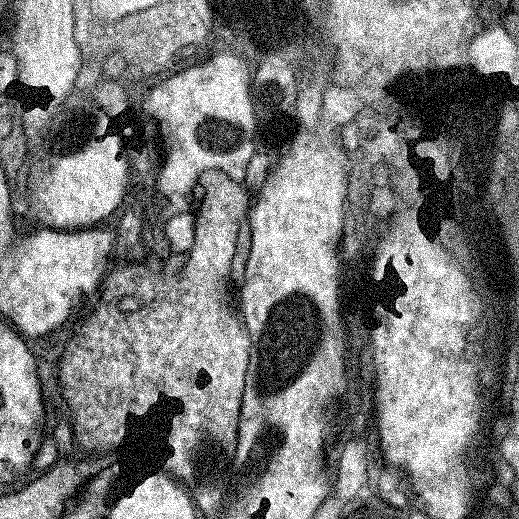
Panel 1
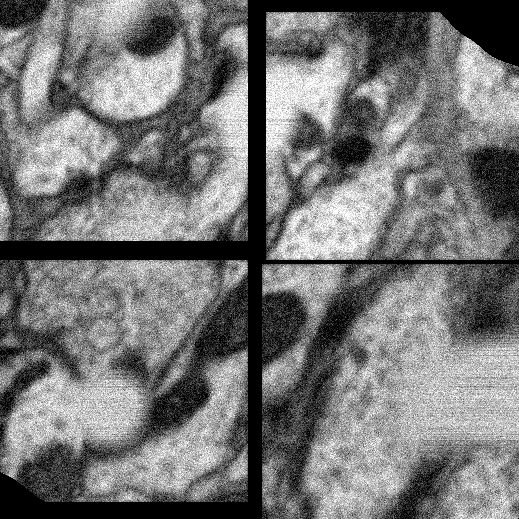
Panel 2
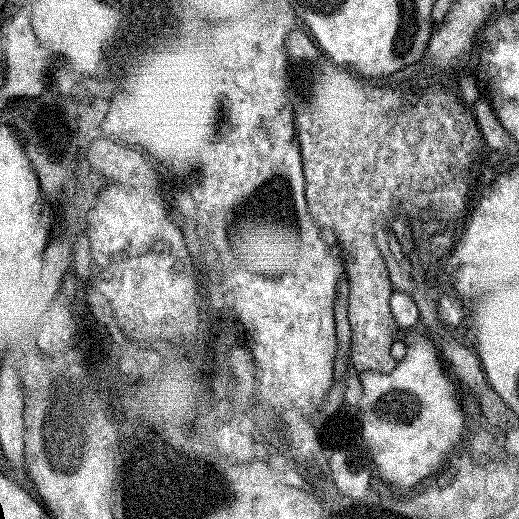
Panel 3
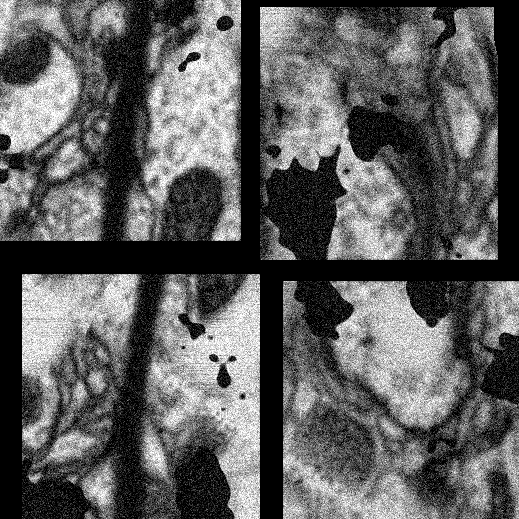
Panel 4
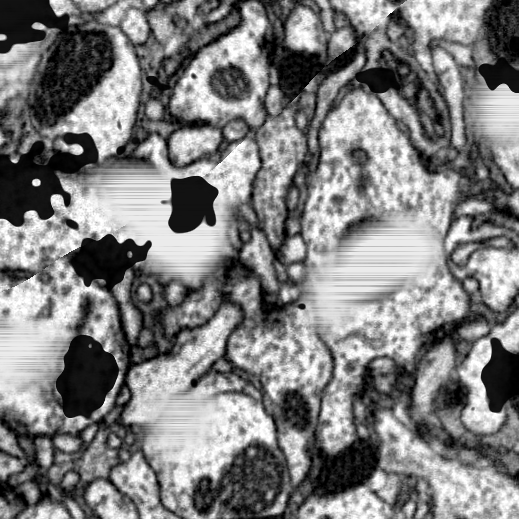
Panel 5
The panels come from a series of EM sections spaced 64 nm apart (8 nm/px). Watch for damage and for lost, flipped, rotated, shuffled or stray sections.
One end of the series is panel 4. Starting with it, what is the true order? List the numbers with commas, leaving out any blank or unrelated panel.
4, 2, 1, 3, 5

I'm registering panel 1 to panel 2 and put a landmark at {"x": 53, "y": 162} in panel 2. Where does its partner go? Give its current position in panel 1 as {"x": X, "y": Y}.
{"x": 46, "y": 291}

